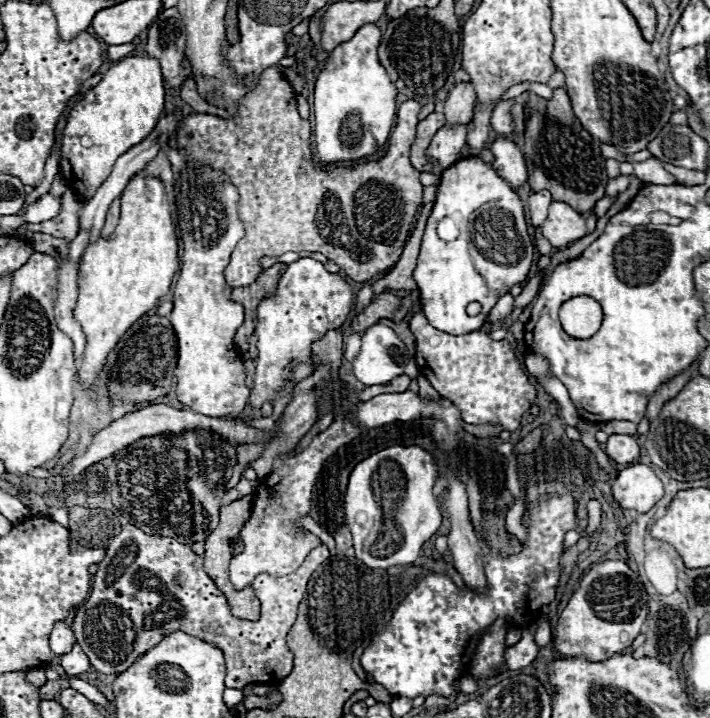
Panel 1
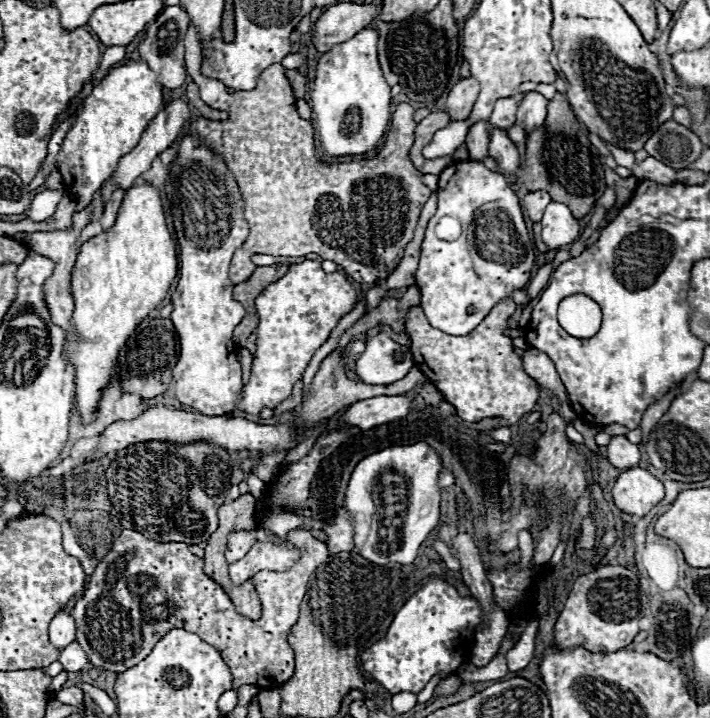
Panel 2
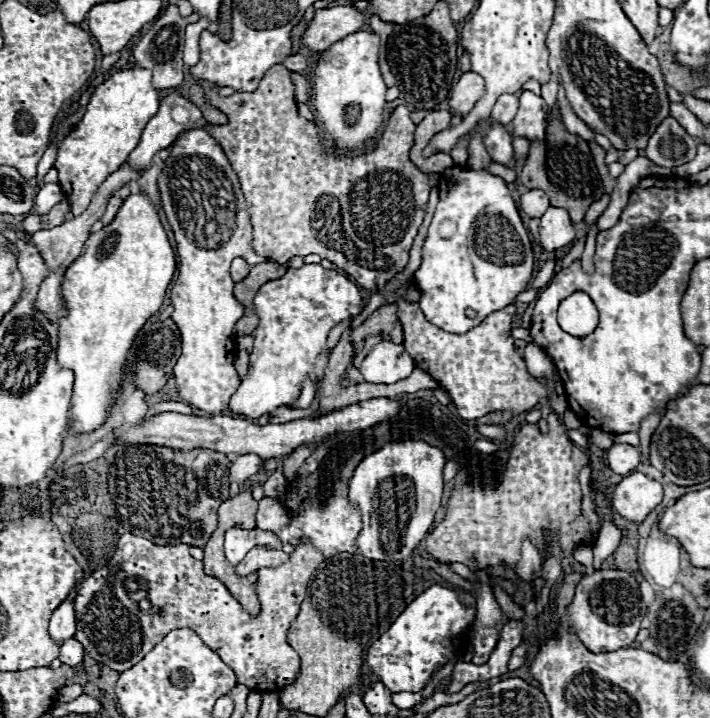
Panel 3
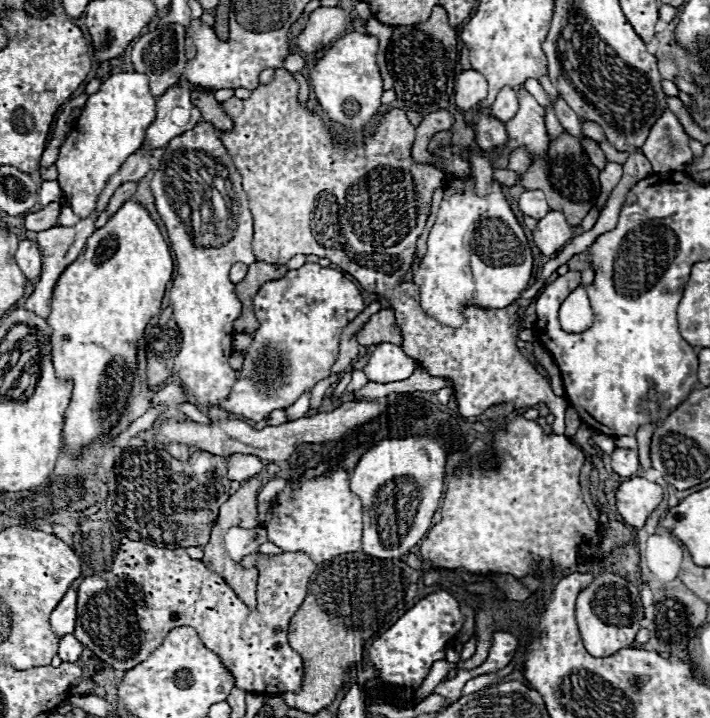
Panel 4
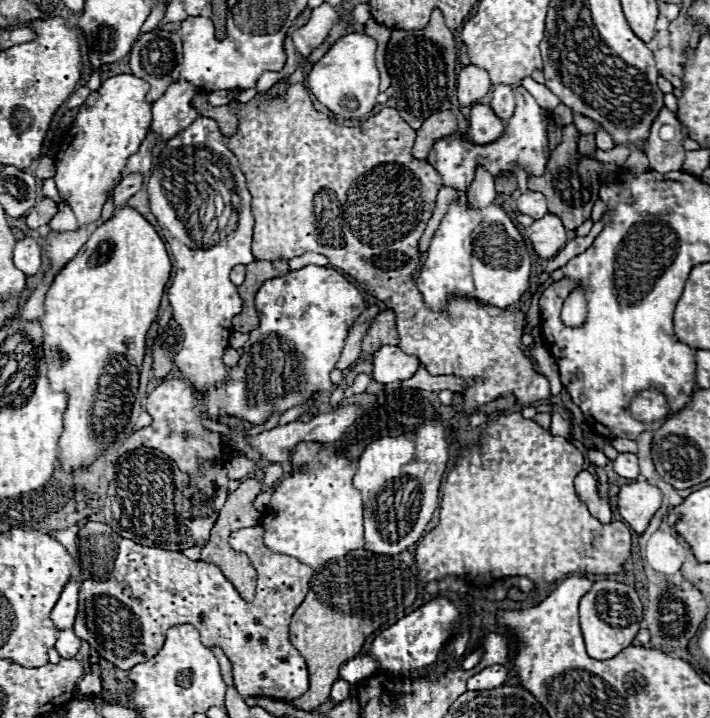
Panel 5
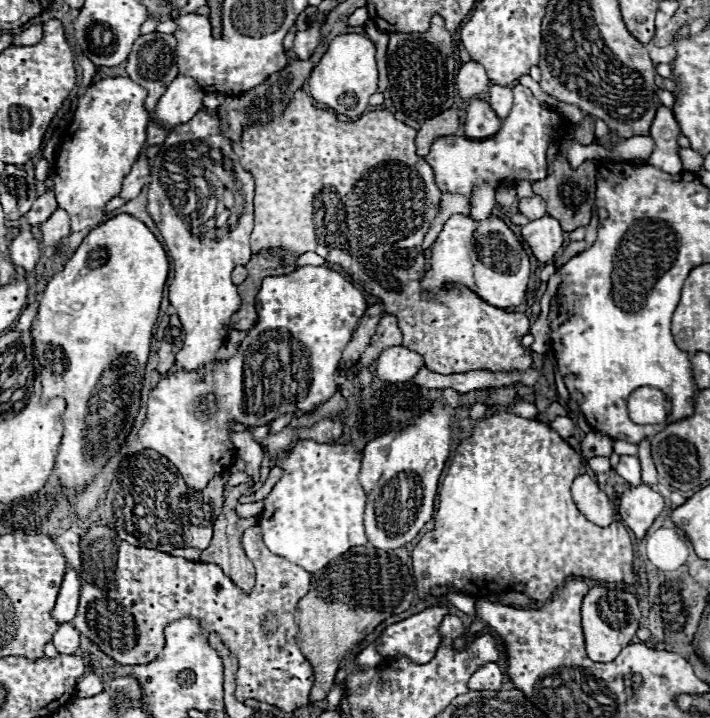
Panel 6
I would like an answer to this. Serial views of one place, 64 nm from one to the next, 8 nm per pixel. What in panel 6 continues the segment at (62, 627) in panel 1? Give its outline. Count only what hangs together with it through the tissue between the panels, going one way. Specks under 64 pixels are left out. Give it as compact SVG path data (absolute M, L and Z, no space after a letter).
M68 566L66 570L66 576L64 576L64 582L62 582L62 588L60 588L60 594L58 594L58 600L56 600L56 606L52 610L52 618L58 622L58 624L70 624L76 616L76 608L78 608L78 596L80 596L80 576Z

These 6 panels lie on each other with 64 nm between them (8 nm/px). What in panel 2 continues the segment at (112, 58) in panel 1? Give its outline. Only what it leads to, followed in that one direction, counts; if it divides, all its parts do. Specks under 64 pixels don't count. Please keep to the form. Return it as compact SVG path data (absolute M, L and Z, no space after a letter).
M114 46L107 48L102 56L99 72L96 71L93 75L94 80L102 80L107 74L110 68L112 68L116 63L120 62L126 54L125 46Z

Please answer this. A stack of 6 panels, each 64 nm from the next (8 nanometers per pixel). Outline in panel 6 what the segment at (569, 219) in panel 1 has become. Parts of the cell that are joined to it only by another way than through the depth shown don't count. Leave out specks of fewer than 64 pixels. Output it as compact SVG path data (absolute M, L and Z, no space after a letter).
M544 216L540 220L532 220L530 224L522 226L520 236L528 242L534 256L540 262L548 262L556 256L556 252L564 244L564 230L560 222L552 216Z

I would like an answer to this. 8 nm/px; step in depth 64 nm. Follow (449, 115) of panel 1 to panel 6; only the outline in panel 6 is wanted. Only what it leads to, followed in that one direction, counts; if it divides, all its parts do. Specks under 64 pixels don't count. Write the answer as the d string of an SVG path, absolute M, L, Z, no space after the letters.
M466 62L458 70L456 86L460 90L462 100L472 100L472 98L484 94L488 90L488 84L490 84L490 80L486 76L486 70L478 62Z

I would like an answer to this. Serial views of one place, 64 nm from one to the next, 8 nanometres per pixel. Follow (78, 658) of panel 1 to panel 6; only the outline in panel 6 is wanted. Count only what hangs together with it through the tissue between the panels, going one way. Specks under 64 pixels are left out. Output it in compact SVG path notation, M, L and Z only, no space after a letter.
M60 624L54 634L54 646L60 654L74 654L78 650L80 634L74 630L72 624Z

